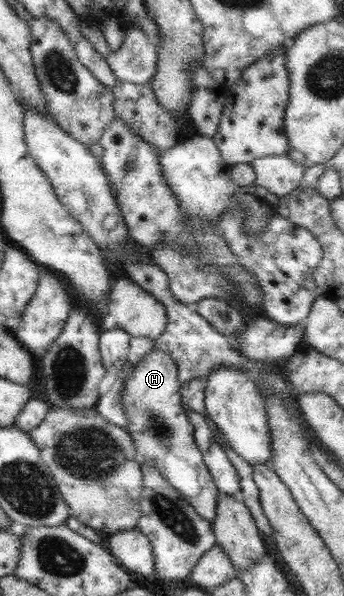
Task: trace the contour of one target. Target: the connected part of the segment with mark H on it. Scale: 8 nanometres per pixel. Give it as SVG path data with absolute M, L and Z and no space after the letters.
M153 348L148 356L135 359L134 370L126 377L125 387L122 390L121 405L129 420L125 427L133 438L136 447L135 460L142 465L151 465L157 469L165 481L175 488L185 498L203 519L212 522L216 518L218 500L222 493L217 489L213 476L203 461L201 450L196 446L193 435L194 427L189 422L186 409L183 409L177 365L168 353Z

